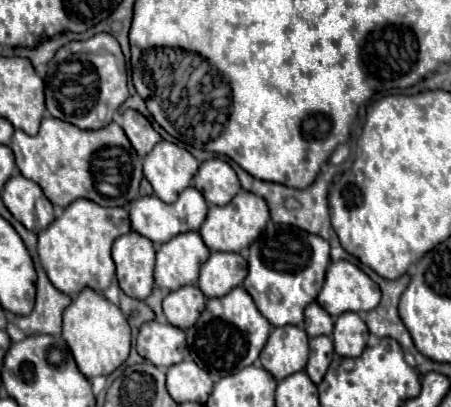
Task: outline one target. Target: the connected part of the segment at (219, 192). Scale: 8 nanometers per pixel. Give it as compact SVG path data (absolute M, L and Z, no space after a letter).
M210 158L200 164L194 176L194 188L200 190L208 204L218 206L228 204L242 190L232 166L220 158Z

